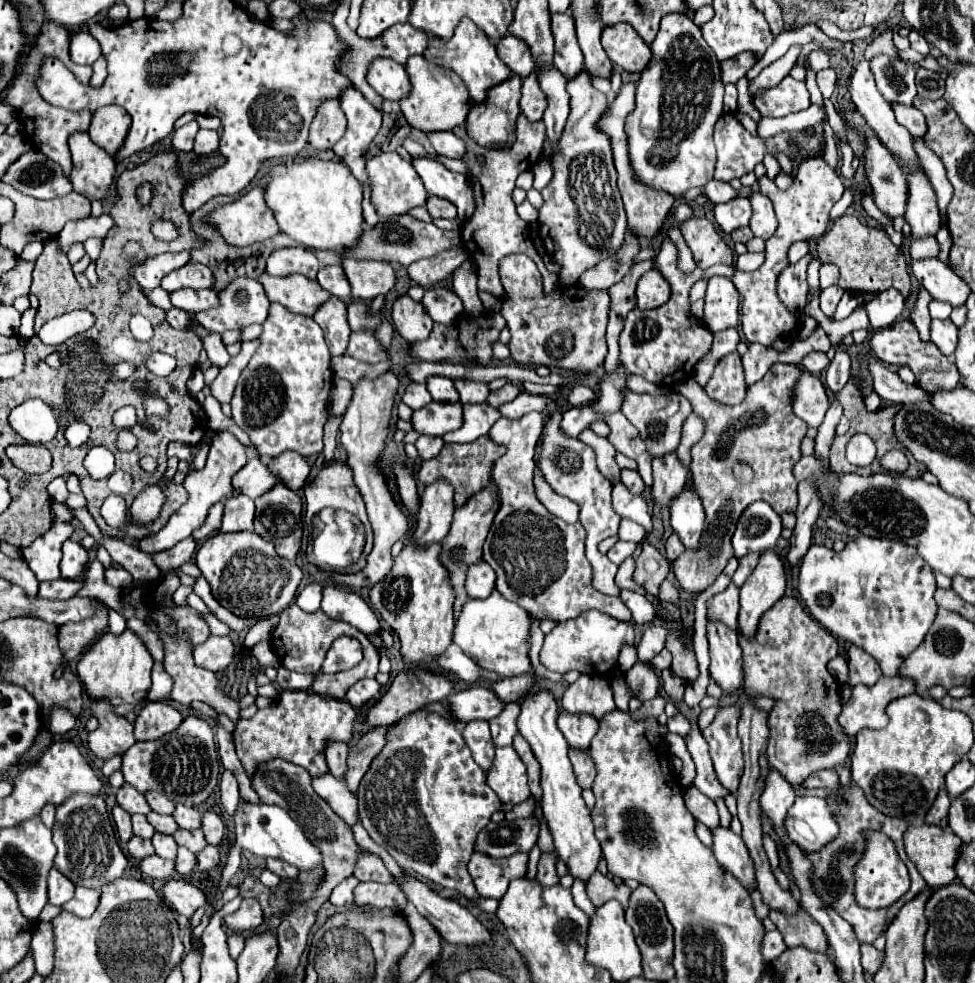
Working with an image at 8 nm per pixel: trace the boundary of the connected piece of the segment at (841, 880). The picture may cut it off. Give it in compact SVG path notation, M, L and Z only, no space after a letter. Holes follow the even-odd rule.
M852 783L852 787L848 787L848 789L846 789L846 787L840 787L840 789L842 789L842 795L844 795L844 799L846 799L846 805L836 805L836 803L830 799L830 807L832 807L832 811L834 811L834 815L836 815L838 825L840 825L840 833L838 833L838 837L836 837L832 843L828 843L826 847L822 847L822 851L808 853L808 855L810 855L810 861L814 863L816 887L818 887L820 895L826 899L826 903L830 903L830 905L840 913L840 917L844 917L844 919L854 927L854 933L856 933L858 941L874 943L879 936L883 935L886 925L894 919L894 915L900 911L900 907L902 907L904 903L912 901L912 899L914 899L918 893L922 893L928 885L926 885L926 881L922 879L922 875L916 871L914 863L912 863L912 861L906 857L906 853L904 853L902 833L906 831L908 823L902 821L902 819L894 819L894 817L882 815L880 811L876 811L874 807L870 807L870 803L866 801L866 797L862 795L862 789L860 789L856 783ZM862 829L876 829L876 831L886 833L886 835L894 841L896 851L900 853L900 859L902 859L904 865L908 867L908 873L910 873L910 879L912 879L910 891L908 891L898 903L894 903L890 909L884 909L884 911L880 911L880 913L874 913L874 911L870 911L870 909L864 909L864 907L858 907L854 895L852 895L852 889L854 889L852 883L854 883L854 879L852 879L850 871L852 871L852 865L854 865L854 849L856 849L856 851L862 849L862 835L860 835Z

